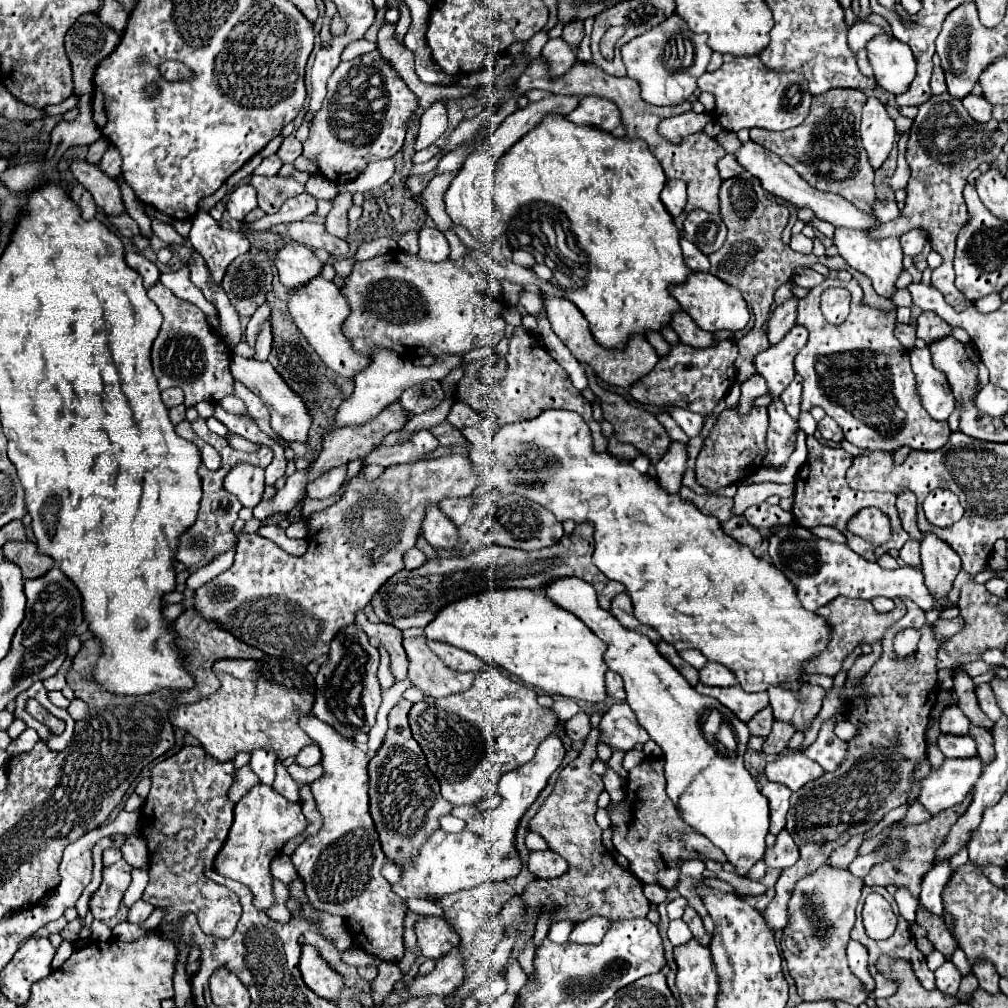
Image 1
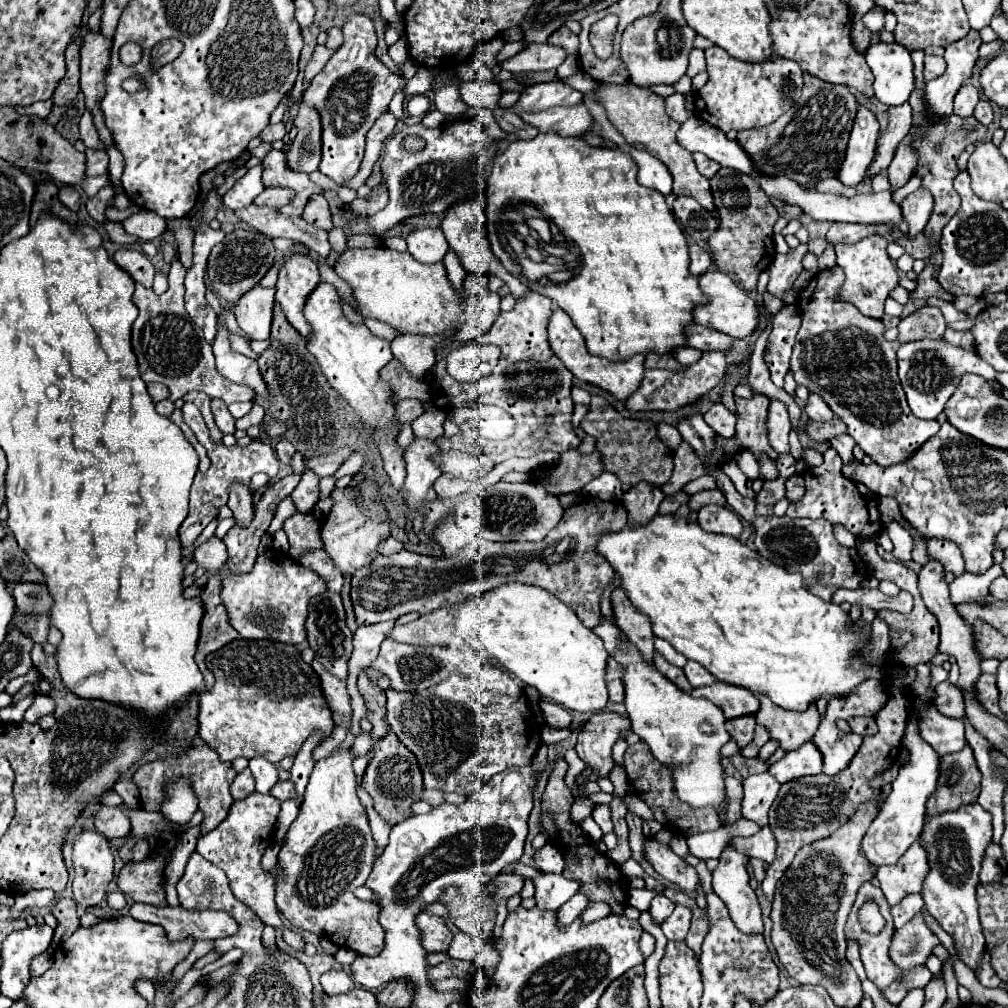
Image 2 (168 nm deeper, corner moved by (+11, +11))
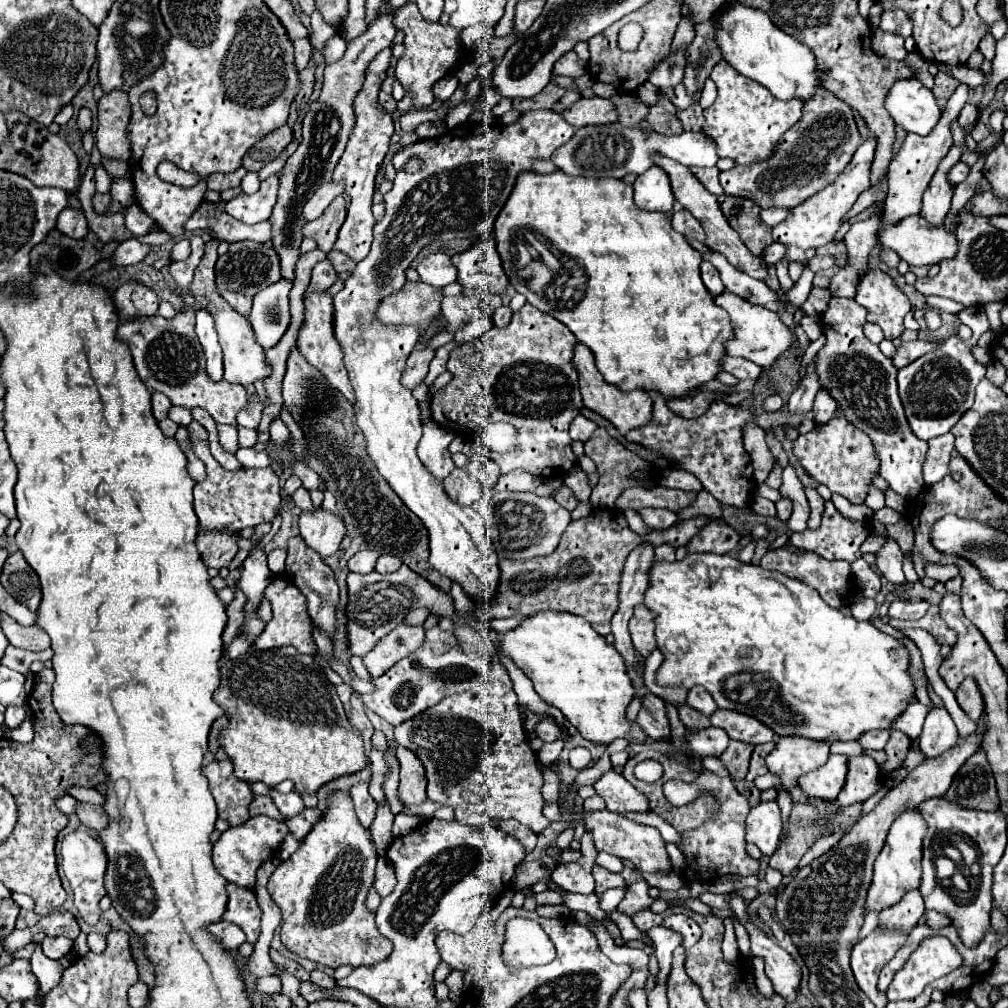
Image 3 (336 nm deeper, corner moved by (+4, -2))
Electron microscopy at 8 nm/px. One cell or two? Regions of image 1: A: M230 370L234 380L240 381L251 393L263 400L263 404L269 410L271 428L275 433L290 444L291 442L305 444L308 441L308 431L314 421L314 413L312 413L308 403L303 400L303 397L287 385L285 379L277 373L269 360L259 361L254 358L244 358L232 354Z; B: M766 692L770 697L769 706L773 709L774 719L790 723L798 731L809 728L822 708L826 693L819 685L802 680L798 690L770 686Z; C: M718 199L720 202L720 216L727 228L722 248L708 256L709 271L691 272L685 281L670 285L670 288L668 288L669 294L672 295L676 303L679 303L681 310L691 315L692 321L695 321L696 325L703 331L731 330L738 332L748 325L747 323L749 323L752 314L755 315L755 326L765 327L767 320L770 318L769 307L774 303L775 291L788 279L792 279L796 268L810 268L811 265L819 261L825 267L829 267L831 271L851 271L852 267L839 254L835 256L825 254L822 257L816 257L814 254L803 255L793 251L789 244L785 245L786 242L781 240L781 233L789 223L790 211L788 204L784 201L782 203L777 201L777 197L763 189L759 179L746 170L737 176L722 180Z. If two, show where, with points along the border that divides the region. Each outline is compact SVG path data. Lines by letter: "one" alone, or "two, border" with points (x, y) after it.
A: one
B: one
C: two, border (707, 272), (711, 272), (720, 280), (724, 280), (734, 286), (740, 292), (752, 313)

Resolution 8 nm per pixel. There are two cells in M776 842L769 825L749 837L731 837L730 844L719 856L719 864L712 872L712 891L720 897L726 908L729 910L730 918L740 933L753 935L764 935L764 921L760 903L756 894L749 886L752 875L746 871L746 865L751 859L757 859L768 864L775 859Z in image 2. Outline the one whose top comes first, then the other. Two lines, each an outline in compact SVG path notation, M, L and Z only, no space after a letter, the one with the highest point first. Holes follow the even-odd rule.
M769 825L749 837L731 837L730 845L749 860L757 859L768 864L775 859L776 842Z
M727 844L725 850L719 856L719 864L712 872L712 891L720 897L720 900L728 908L730 918L732 918L736 929L740 930L740 933L763 936L764 921L756 891L749 886L752 875L749 875L746 871L748 862L749 858L747 856L740 854L736 849L733 849L732 845Z

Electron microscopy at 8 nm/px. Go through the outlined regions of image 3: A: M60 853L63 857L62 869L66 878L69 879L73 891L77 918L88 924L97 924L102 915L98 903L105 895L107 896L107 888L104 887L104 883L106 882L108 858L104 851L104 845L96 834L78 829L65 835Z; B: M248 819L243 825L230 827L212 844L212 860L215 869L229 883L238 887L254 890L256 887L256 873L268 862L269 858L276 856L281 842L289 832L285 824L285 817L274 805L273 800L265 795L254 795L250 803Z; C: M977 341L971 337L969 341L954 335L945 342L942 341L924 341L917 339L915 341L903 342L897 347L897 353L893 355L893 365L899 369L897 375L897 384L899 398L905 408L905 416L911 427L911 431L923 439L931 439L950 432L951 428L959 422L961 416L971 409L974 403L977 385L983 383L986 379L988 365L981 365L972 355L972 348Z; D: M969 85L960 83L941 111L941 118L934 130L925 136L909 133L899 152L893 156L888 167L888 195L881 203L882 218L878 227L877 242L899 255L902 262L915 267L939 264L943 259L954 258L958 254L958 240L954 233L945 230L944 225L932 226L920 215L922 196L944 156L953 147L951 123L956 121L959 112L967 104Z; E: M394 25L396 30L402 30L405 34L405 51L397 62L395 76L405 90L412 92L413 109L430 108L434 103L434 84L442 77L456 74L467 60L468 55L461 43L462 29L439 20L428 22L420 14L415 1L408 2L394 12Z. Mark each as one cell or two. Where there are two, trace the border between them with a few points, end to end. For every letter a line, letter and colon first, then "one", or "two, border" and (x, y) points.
A: one
B: two, border (250, 816), (262, 813), (283, 820)
C: two, border (942, 342), (930, 352), (918, 356), (899, 369)
D: two, border (919, 214), (910, 214), (892, 223), (882, 219)
E: one

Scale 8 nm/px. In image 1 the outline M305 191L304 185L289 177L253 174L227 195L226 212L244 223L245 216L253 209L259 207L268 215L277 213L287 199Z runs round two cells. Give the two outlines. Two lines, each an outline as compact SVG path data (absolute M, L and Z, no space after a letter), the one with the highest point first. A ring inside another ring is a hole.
M253 174L248 180L257 192L258 207L268 215L277 213L290 197L306 191L304 185L289 177Z
M249 180L240 183L225 200L227 214L242 223L245 216L258 207L257 192Z

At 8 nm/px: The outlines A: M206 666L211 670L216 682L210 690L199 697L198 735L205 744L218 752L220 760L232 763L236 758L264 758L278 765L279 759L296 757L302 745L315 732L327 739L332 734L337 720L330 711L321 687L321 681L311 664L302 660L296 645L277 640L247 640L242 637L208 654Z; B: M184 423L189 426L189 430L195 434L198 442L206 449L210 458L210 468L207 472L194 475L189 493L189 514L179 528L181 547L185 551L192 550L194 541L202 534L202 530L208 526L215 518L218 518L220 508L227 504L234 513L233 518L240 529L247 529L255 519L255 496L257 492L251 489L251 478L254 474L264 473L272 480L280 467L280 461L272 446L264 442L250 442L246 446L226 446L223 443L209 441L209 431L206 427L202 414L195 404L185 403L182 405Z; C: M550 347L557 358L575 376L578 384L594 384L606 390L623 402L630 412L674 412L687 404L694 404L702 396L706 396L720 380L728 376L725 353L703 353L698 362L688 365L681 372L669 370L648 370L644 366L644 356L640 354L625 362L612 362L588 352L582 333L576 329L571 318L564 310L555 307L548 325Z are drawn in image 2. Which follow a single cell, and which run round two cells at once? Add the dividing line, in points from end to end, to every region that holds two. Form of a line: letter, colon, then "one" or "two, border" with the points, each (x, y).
A: one
B: two, border (254, 496), (242, 482), (235, 482), (230, 487), (227, 503)
C: two, border (645, 369), (639, 385), (625, 400), (625, 403)

